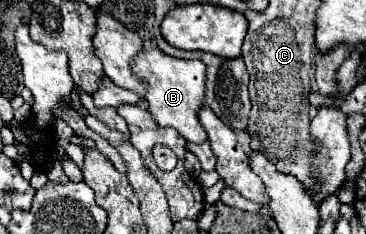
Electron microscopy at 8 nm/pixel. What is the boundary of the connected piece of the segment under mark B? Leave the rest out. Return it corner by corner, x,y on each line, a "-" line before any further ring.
142,49
132,65
132,73
146,83
146,103
152,117
162,127
174,127
186,141
200,143
206,141
208,135
200,127
198,109
204,105
204,81
206,81
206,65
202,61
186,61
166,55
160,49

